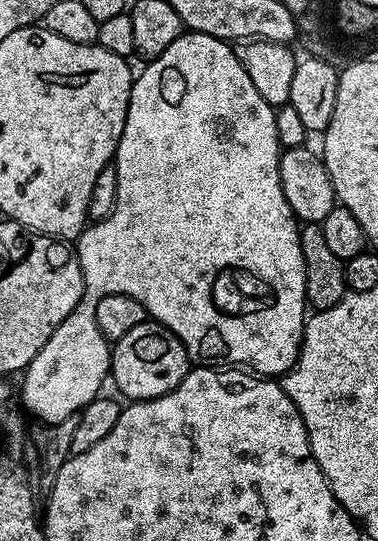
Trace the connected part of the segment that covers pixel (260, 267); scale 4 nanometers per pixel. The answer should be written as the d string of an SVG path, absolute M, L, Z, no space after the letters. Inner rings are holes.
M193 31L183 32L182 36L175 39L166 48L160 56L153 58L149 62L150 65L142 74L133 78L130 87L130 102L128 103L128 111L126 112L126 122L124 123L124 131L120 135L120 143L118 144L118 151L114 154L114 160L112 164L116 167L116 175L118 176L118 182L116 183L116 203L114 204L114 210L110 212L103 221L95 221L87 224L86 228L82 230L82 234L76 238L76 256L80 267L82 268L82 295L78 301L76 307L70 312L65 319L58 325L56 331L49 337L48 343L44 345L33 359L30 360L25 371L23 372L24 379L22 381L22 397L20 393L20 401L23 408L29 413L29 411L40 420L50 423L52 427L60 425L64 419L75 416L78 412L81 412L84 406L91 401L92 398L99 396L102 383L109 378L110 372L110 354L112 352L110 343L104 337L103 333L98 327L96 327L96 306L100 303L103 297L107 295L128 295L132 299L136 299L145 307L147 314L158 315L154 313L162 313L160 316L160 324L165 329L171 329L180 339L180 343L186 349L186 356L191 362L201 363L206 367L223 367L222 365L251 365L252 368L266 379L278 379L287 373L289 369L294 366L298 361L298 353L302 349L302 332L306 326L306 318L308 316L308 306L306 304L306 288L304 287L304 259L302 258L302 252L300 251L300 222L295 217L292 207L288 203L288 199L284 195L282 190L282 180L280 179L280 167L278 162L280 160L280 146L278 144L278 132L276 131L276 119L274 114L276 112L275 106L267 103L260 96L260 91L256 91L256 87L252 87L252 79L248 79L248 71L244 71L244 67L240 67L240 59L236 59L233 48L227 42L216 39L212 35L204 35L203 33L195 33Z

